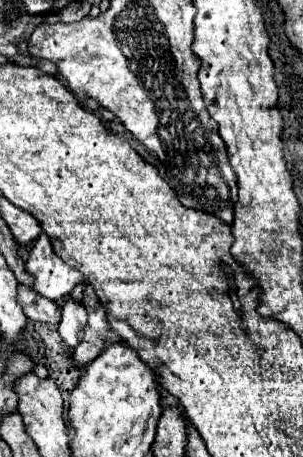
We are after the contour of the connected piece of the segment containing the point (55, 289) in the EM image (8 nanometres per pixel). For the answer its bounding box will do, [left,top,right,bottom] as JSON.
[25,232,83,300]

